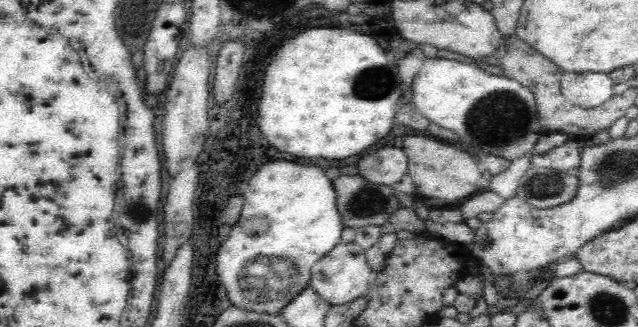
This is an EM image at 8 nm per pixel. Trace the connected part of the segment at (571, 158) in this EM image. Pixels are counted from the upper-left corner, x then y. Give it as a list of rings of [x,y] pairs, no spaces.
[[[570,139],[559,147],[553,147],[542,155],[533,157],[532,165],[552,167],[559,171],[575,171],[580,165],[581,143],[583,139]]]

